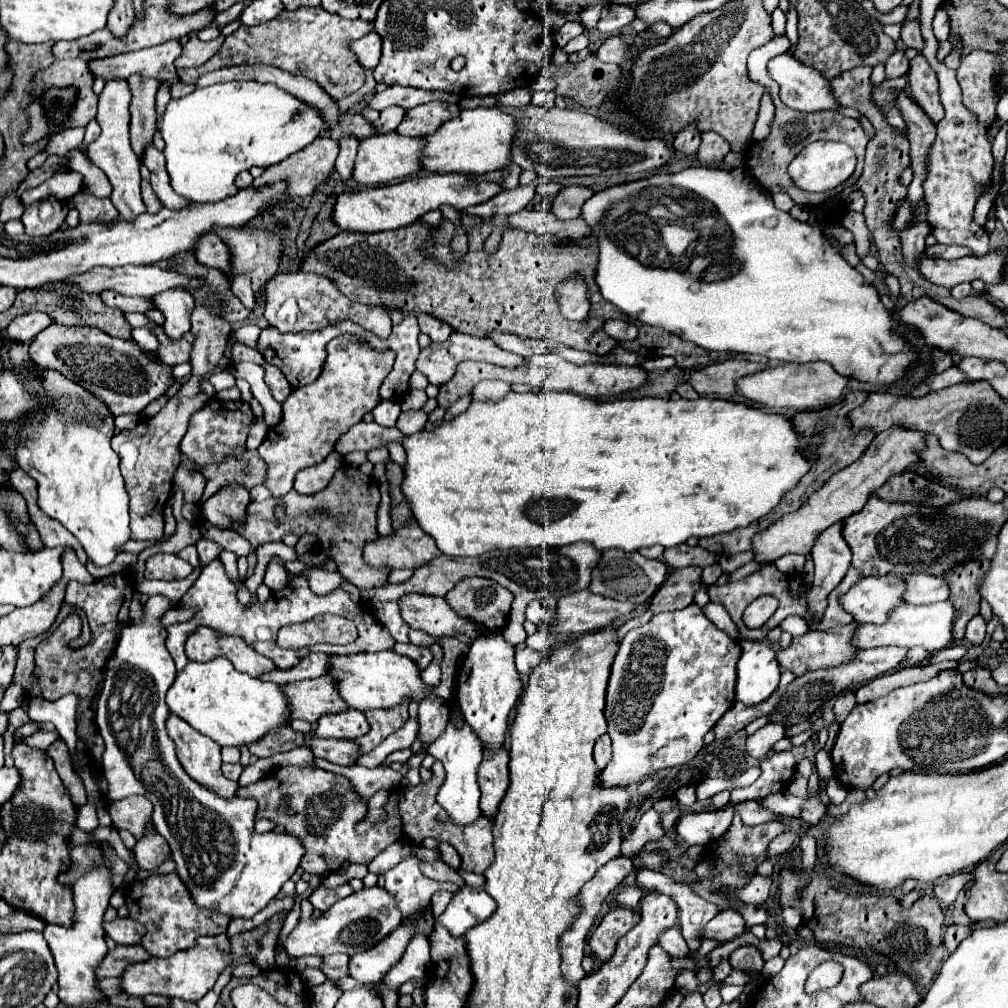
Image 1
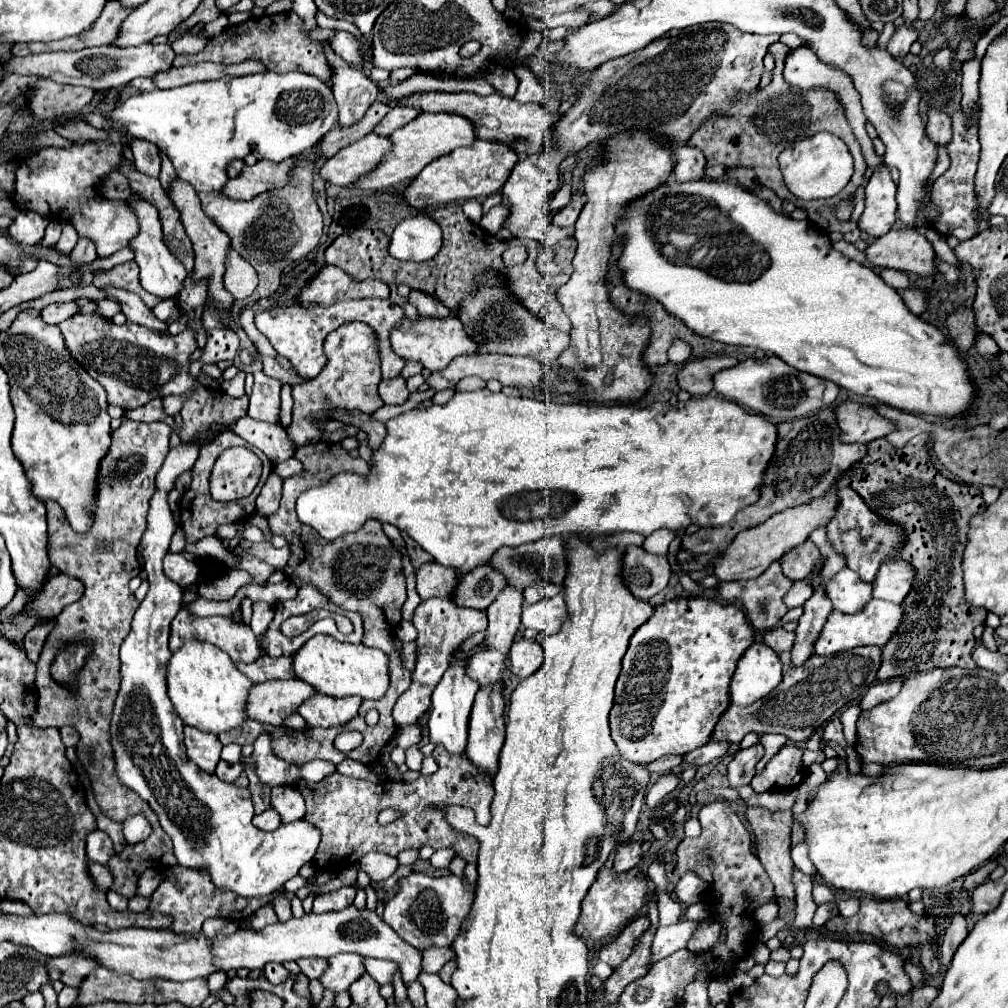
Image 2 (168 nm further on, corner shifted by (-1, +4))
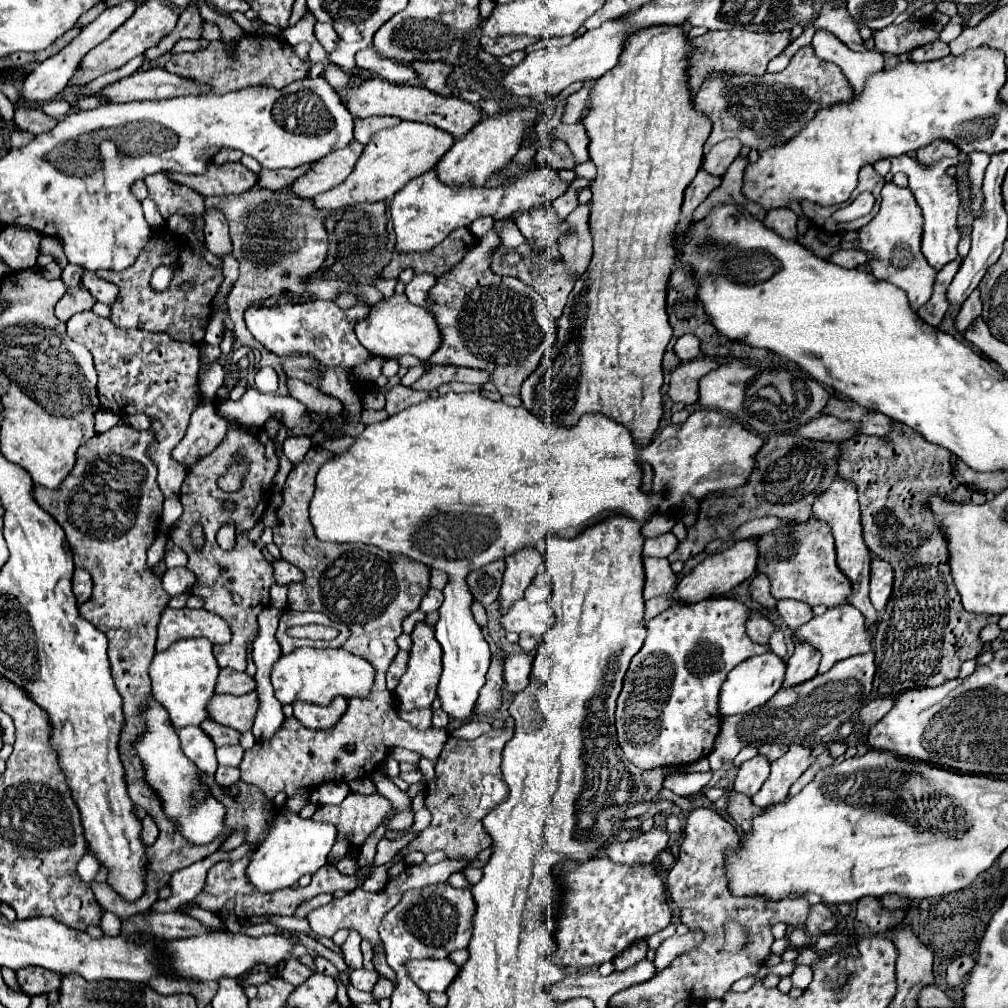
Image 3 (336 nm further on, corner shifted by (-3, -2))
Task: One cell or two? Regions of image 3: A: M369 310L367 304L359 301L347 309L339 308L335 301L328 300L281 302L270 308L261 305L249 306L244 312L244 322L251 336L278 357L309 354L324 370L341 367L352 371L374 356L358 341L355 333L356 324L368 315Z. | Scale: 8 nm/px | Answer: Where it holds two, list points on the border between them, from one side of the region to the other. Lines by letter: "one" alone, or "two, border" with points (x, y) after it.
A: one

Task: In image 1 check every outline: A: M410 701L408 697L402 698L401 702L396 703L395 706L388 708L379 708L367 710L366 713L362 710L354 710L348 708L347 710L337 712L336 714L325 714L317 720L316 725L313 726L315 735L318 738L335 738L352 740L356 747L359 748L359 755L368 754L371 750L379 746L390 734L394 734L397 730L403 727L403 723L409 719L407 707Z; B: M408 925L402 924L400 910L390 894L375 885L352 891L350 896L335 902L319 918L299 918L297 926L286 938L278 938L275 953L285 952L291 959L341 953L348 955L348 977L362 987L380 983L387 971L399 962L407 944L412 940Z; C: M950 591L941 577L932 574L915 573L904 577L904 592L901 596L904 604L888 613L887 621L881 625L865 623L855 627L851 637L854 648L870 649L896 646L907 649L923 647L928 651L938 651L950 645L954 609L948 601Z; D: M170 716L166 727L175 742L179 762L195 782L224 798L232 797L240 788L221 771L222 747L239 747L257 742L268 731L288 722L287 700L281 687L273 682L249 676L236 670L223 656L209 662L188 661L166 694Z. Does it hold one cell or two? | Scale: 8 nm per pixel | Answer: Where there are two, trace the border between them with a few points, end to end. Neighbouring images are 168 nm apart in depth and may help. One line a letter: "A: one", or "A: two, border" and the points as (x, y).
A: two, border (366, 713), (365, 718), (368, 721), (369, 728), (364, 734), (358, 735), (352, 740)
B: two, border (401, 922), (388, 936), (377, 944), (369, 949), (353, 953), (348, 957)
C: two, border (947, 600), (925, 604), (904, 603)
D: two, border (170, 713), (180, 717), (198, 733), (210, 737), (222, 746)

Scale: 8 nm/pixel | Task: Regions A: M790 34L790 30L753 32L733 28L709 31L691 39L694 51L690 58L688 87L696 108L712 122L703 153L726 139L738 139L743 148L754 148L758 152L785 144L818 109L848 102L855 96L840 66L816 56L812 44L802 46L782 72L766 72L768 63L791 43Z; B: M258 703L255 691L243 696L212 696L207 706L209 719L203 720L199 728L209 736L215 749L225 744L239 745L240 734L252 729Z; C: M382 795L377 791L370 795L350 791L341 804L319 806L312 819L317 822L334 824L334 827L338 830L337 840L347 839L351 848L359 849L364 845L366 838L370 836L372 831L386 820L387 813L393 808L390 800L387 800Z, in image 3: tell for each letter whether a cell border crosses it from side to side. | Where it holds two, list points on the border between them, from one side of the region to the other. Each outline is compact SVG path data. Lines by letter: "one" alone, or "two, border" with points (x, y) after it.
A: two, border (765, 72), (761, 75), (756, 75), (745, 72), (714, 71), (700, 85), (694, 97)
B: two, border (208, 719), (212, 719), (222, 725), (227, 725), (240, 733)
C: one

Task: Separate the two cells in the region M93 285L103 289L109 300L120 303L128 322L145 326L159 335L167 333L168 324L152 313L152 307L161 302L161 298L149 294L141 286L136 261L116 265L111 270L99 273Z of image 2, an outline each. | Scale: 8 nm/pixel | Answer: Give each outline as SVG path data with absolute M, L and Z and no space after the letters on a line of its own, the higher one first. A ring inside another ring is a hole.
M136 261L126 262L126 264L119 266L116 265L111 270L99 273L96 275L93 285L100 289L115 287L115 289L122 289L137 294L137 297L140 297L150 309L161 302L161 298L149 294L141 286L139 266L136 264Z
M105 287L103 292L108 296L109 300L120 303L121 309L128 322L145 326L146 329L155 331L159 335L165 335L168 330L168 324L159 320L153 313L152 309L148 308L144 301L137 297L137 294L127 292L115 287Z

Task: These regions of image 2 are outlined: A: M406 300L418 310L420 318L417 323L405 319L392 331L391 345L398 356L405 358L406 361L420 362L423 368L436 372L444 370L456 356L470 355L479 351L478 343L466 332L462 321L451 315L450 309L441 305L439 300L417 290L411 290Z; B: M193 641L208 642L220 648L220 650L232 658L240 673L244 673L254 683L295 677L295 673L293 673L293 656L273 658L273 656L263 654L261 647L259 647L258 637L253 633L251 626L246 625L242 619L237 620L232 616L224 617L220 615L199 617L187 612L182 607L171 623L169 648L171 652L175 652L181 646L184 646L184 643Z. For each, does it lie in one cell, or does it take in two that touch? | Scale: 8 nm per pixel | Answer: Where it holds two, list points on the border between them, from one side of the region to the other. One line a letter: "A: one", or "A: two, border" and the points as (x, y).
A: two, border (450, 315), (440, 318), (420, 317)
B: two, border (263, 655), (251, 662), (236, 663)

